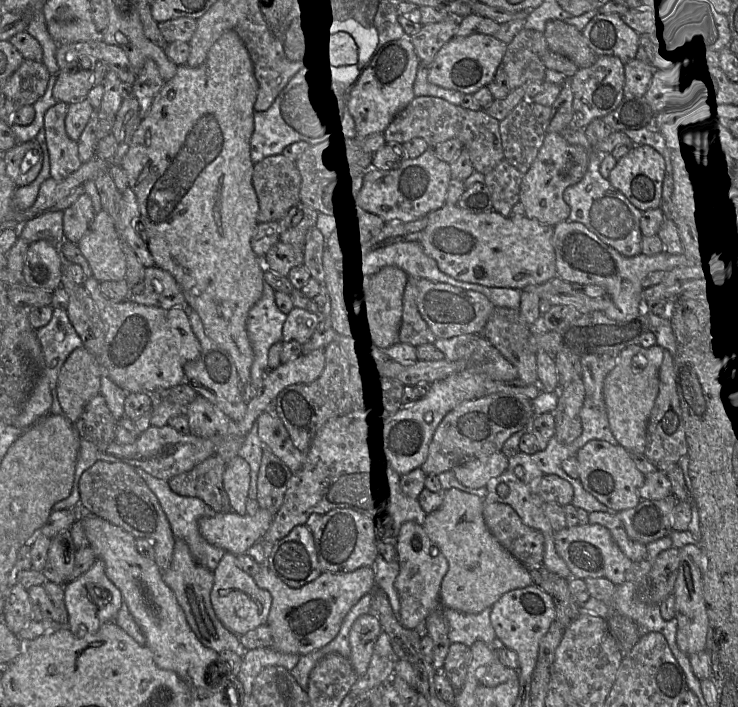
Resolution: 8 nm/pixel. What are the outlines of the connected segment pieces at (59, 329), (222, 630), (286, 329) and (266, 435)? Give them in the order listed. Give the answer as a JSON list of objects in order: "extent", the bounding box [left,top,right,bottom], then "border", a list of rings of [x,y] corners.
[{"extent":[36,309,82,415],"border":[[[54,309],[48,324],[36,329],[36,336],[41,344],[45,365],[40,372],[45,372],[53,395],[50,414],[61,415],[63,411],[56,395],[58,374],[71,352],[82,347],[82,340],[72,326],[65,309]]]},{"extent":[162,539,247,657],"border":[[[175,539],[173,555],[168,569],[162,572],[164,582],[173,591],[182,608],[186,620],[199,641],[217,653],[230,650],[242,657],[247,649],[242,645],[239,636],[226,629],[218,619],[210,598],[214,584],[213,571],[201,566],[192,556],[188,544],[182,539]]]},{"extent":[282,307,318,346],"border":[[[293,307],[283,324],[282,341],[295,340],[303,346],[313,335],[318,323],[317,314],[303,308]]]},{"extent":[256,410,305,473],"border":[[[267,410],[260,414],[256,424],[263,446],[269,448],[280,458],[292,473],[303,467],[305,452],[301,452],[293,445],[285,426],[273,410]]]}]

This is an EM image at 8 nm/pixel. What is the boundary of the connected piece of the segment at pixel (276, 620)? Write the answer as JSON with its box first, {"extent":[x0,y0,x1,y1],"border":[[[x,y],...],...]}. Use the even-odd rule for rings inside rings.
{"extent":[251,566,375,656],"border":[[[260,566],[259,571],[251,576],[256,584],[267,590],[272,597],[267,620],[273,637],[271,648],[300,656],[320,649],[332,641],[348,611],[364,595],[373,593],[375,589],[372,567],[361,567],[348,573],[322,572],[318,578],[299,588],[286,585],[267,566]]]}

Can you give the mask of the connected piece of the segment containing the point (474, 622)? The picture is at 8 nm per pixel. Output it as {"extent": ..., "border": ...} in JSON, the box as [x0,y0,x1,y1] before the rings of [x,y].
{"extent":[444,608,504,649],"border":[[[490,608],[478,614],[466,614],[454,609],[444,609],[448,623],[448,640],[461,643],[469,648],[477,641],[482,641],[494,649],[504,645],[497,638],[490,621]]]}

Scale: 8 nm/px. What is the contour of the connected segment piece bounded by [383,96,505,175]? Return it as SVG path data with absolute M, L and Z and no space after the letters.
M420 96L401 110L383 132L390 144L403 144L413 138L422 138L429 147L456 138L469 153L474 169L484 175L490 173L503 160L504 151L500 134L500 121L491 117L485 109L472 111L452 104L442 98Z

